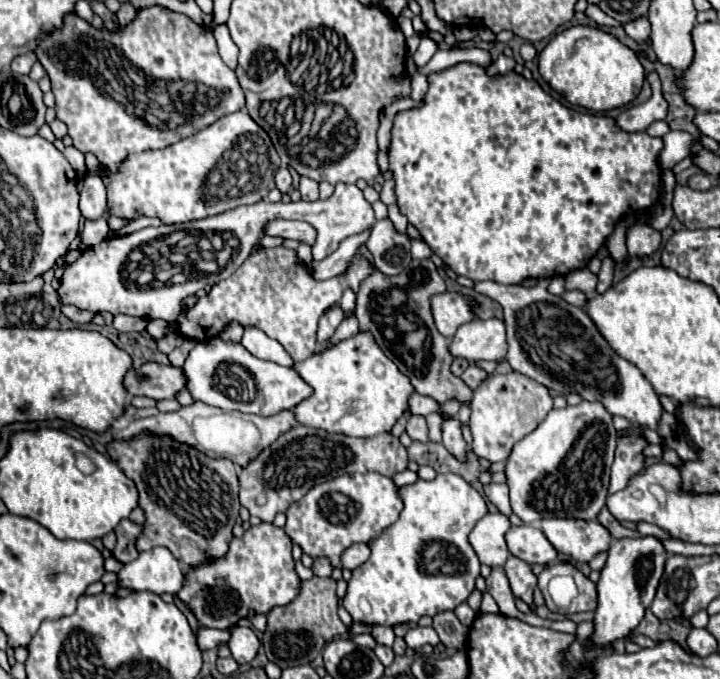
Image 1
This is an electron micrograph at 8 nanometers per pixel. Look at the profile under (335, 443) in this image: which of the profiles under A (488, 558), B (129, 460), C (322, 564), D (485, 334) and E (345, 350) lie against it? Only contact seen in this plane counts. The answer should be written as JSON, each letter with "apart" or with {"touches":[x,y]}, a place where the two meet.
{"A":"apart","B":{"touches":[238,487]},"C":"apart","D":"apart","E":{"touches":[341,433]}}

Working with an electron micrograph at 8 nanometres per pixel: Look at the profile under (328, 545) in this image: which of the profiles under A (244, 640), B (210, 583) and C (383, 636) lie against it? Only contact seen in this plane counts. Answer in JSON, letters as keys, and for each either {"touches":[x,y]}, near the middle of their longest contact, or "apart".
{"A":"apart","B":{"touches":[288,535]},"C":"apart"}

